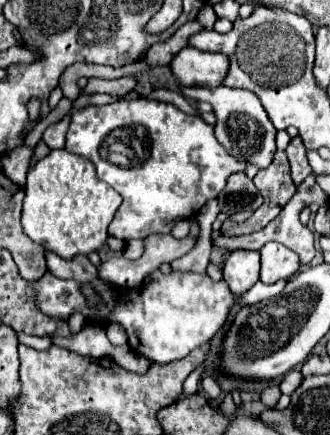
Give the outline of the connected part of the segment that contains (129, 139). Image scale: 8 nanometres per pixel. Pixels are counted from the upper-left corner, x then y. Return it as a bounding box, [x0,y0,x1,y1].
[66,99,244,239]

